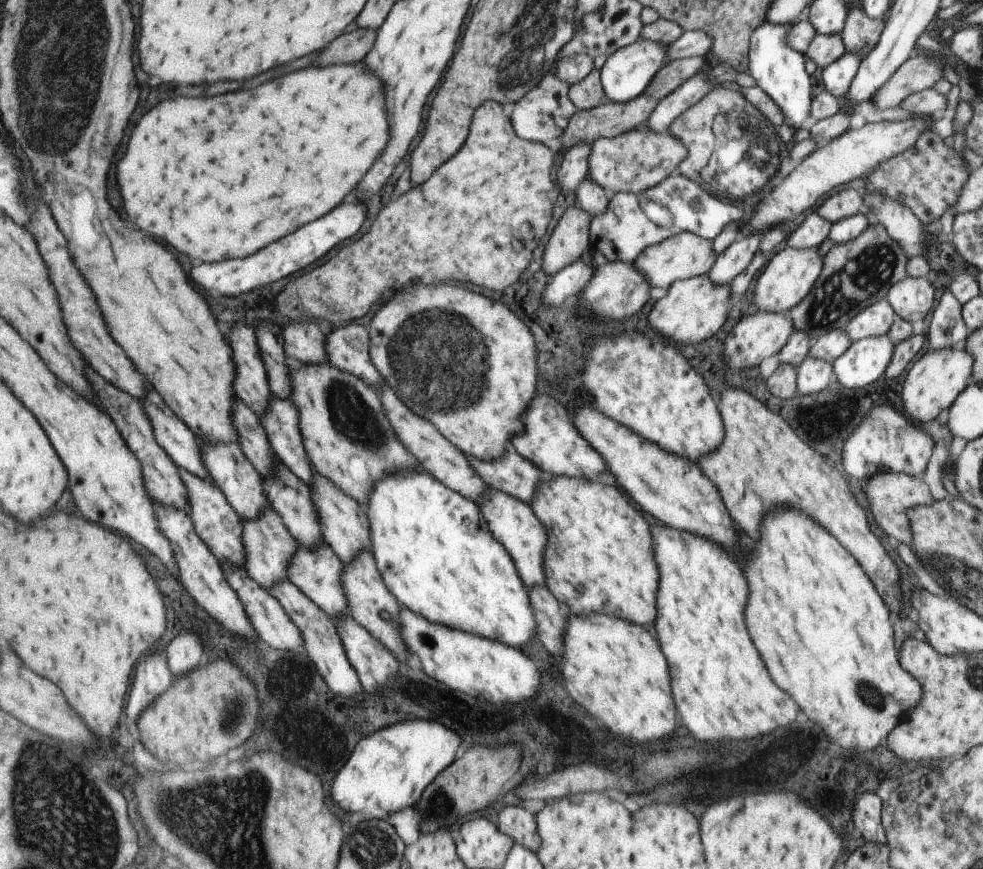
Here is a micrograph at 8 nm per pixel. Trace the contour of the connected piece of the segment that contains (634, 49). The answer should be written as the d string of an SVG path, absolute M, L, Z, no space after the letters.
M638 38L610 54L600 68L600 82L609 101L622 103L639 96L647 88L653 75L665 65L666 46Z

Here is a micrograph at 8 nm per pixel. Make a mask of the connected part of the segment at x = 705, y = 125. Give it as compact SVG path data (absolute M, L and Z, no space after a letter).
M717 85L695 105L684 110L668 126L669 134L685 142L688 154L680 162L679 174L693 182L740 198L760 189L776 174L779 155L776 128L744 97L740 88Z

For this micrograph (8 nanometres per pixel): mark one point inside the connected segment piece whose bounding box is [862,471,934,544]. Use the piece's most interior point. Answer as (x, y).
(889, 495)

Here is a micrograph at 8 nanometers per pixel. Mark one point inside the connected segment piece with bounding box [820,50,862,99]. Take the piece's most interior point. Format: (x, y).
(836, 77)

